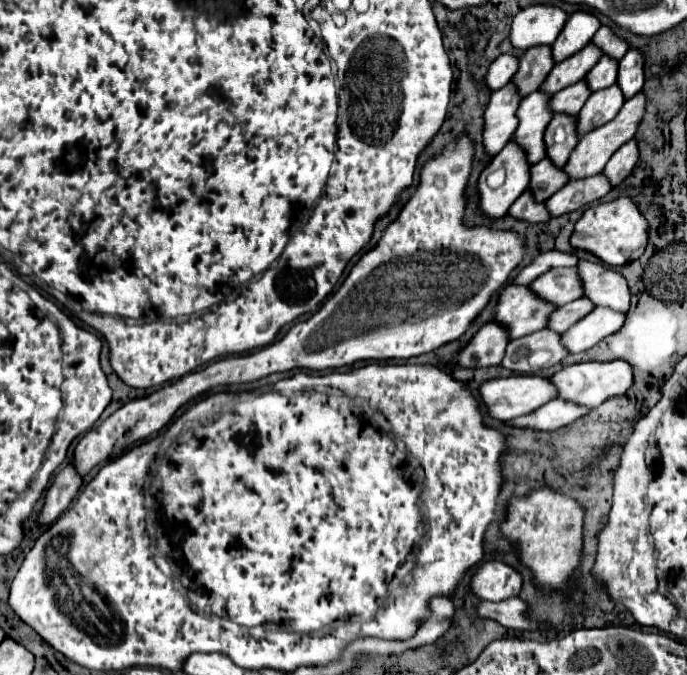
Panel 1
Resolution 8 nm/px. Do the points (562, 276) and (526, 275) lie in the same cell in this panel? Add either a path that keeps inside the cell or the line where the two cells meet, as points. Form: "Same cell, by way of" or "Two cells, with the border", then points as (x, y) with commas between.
Two cells, with the border (530, 284), (530, 282), (536, 281), (539, 277), (541, 277), (541, 275), (548, 273), (551, 269), (557, 267), (578, 266)

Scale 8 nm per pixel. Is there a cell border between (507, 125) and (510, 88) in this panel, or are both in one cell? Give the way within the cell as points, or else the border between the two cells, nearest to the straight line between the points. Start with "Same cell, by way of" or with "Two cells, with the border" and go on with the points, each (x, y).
Same cell, by way of (505, 121), (513, 107)

